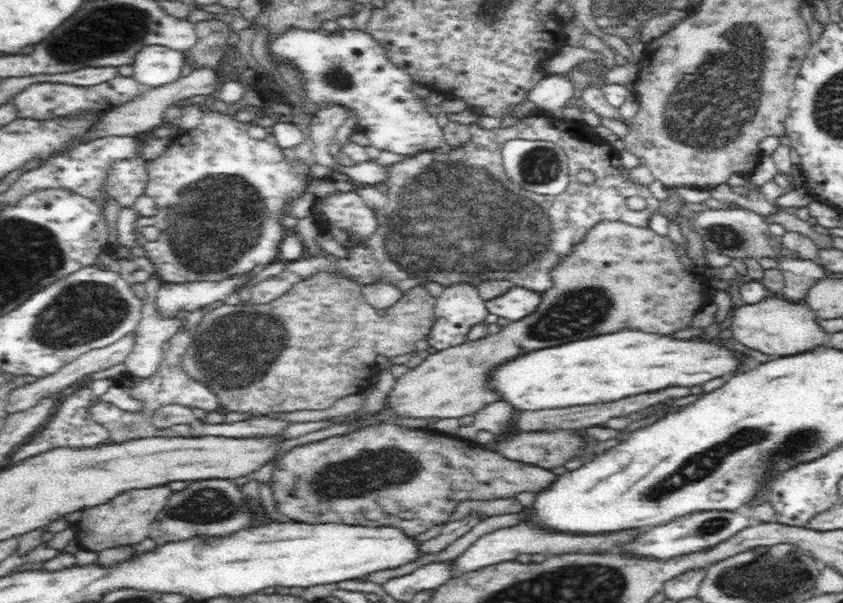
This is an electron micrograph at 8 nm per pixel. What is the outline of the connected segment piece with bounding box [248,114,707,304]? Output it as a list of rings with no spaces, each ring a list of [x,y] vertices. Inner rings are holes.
[[[558,115],[546,117],[521,118],[514,126],[483,128],[478,124],[470,124],[468,130],[472,138],[462,150],[450,150],[448,153],[432,151],[420,151],[413,157],[389,166],[389,178],[385,185],[389,192],[386,196],[386,204],[376,210],[380,219],[381,231],[375,239],[371,239],[367,245],[362,243],[348,247],[348,256],[340,259],[332,254],[328,258],[323,256],[308,256],[296,261],[284,263],[281,275],[268,277],[251,287],[248,303],[266,304],[282,296],[293,284],[304,280],[316,271],[333,271],[340,269],[344,273],[350,273],[356,281],[362,284],[373,282],[388,282],[398,288],[409,289],[413,285],[426,282],[438,282],[442,286],[450,286],[452,283],[466,281],[475,287],[478,282],[486,280],[507,280],[516,286],[541,293],[551,287],[551,276],[548,270],[552,264],[556,264],[558,256],[564,256],[570,252],[575,244],[578,244],[583,236],[598,221],[619,220],[626,224],[646,227],[654,212],[659,212],[670,220],[675,220],[680,226],[680,232],[686,240],[684,252],[700,266],[707,266],[706,252],[701,238],[689,227],[690,213],[684,206],[684,200],[676,196],[674,191],[667,191],[667,200],[658,200],[648,188],[635,184],[628,176],[627,169],[622,166],[618,152],[604,139],[592,131],[588,125],[563,122]],[[508,140],[535,140],[546,141],[551,146],[558,144],[568,156],[569,184],[566,190],[556,196],[542,196],[530,192],[521,191],[513,183],[509,183],[506,174],[501,167],[501,150]],[[588,169],[597,177],[597,184],[584,185],[577,180],[578,172]],[[630,198],[642,198],[646,202],[643,210],[632,210],[628,202]]]

